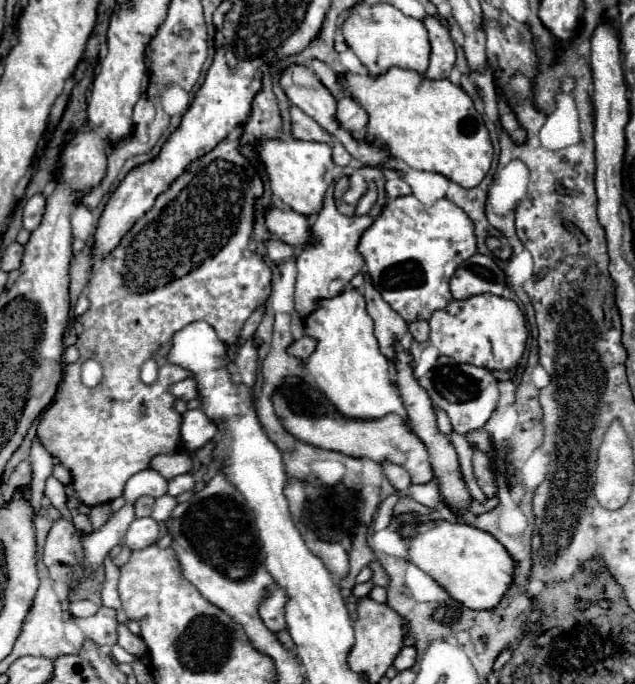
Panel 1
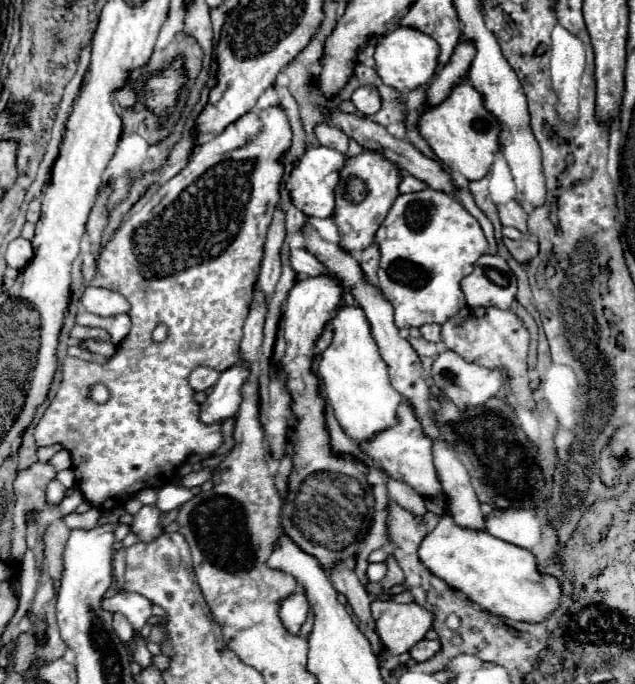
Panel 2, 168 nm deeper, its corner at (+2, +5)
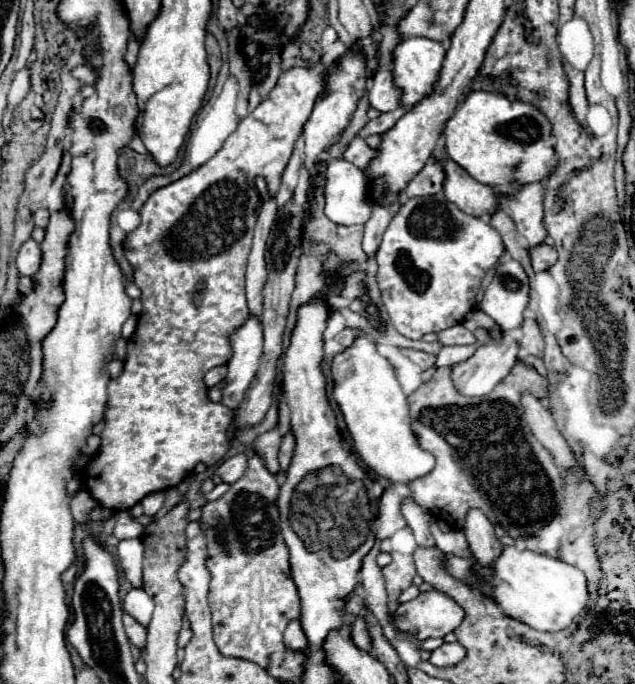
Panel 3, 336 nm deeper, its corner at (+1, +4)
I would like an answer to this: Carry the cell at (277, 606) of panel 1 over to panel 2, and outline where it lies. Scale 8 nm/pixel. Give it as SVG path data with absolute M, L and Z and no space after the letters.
M292 594L286 600L282 600L280 620L290 634L298 636L306 616L308 616L308 600L304 594Z

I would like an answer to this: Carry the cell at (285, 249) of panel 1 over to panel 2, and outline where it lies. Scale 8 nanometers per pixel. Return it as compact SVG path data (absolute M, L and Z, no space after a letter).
M292 250L290 254L290 264L292 268L298 272L298 278L312 278L312 276L332 276L332 272L328 268L324 268L324 264L320 264L316 260L316 256L312 256L306 250Z

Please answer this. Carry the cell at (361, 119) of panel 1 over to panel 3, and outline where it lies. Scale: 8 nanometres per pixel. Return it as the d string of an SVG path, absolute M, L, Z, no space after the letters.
M391 71L375 73L375 83L367 91L367 99L369 99L369 105L377 111L393 111L399 107L401 93L397 93L397 89L393 89Z

